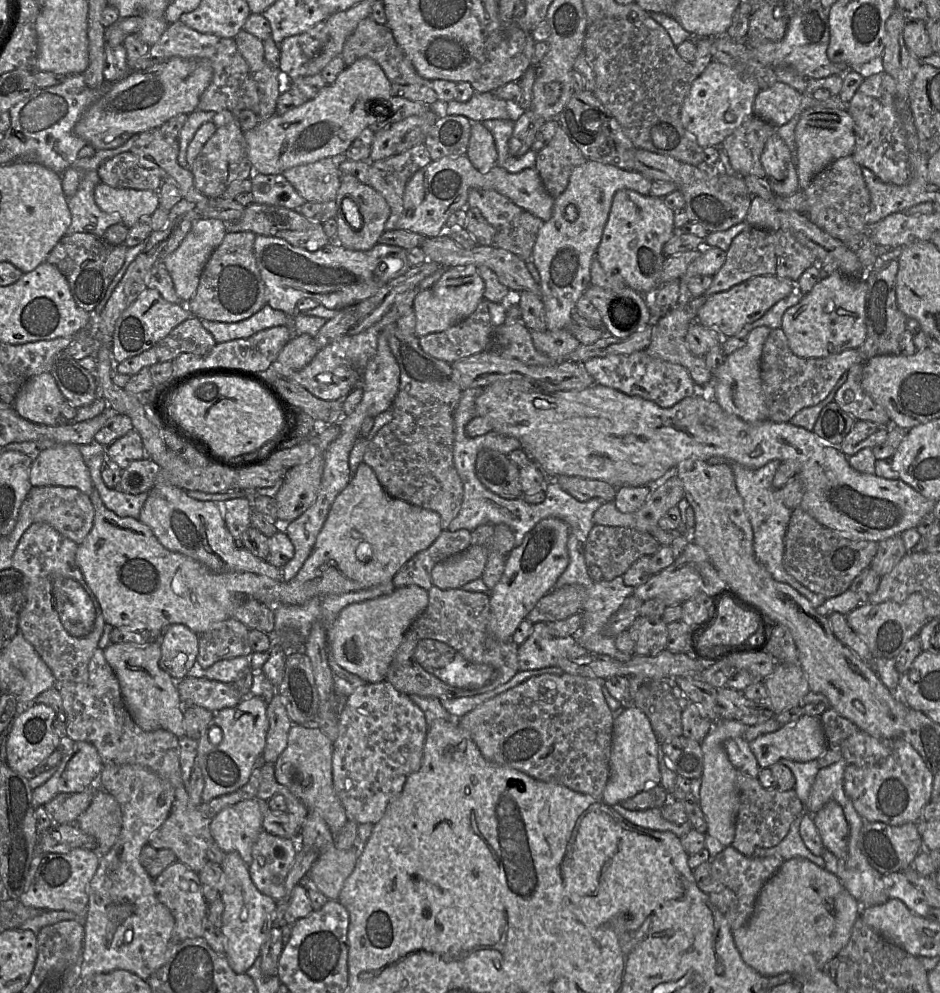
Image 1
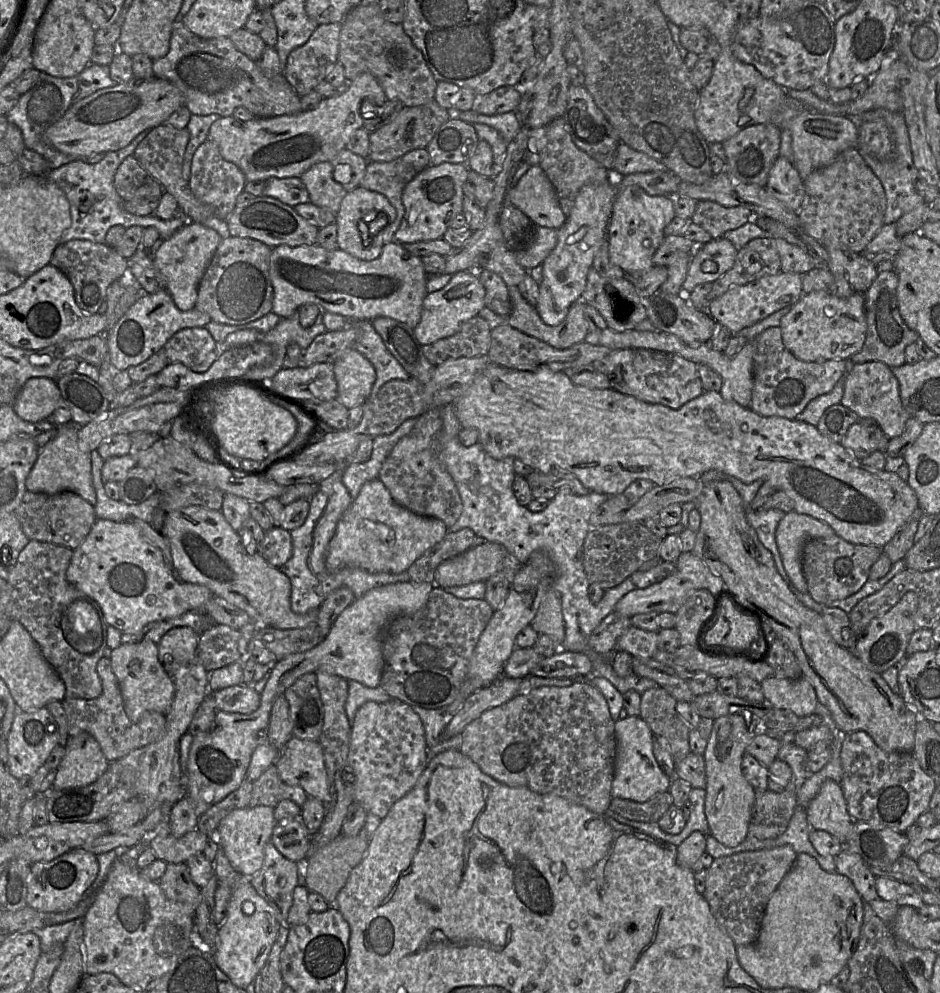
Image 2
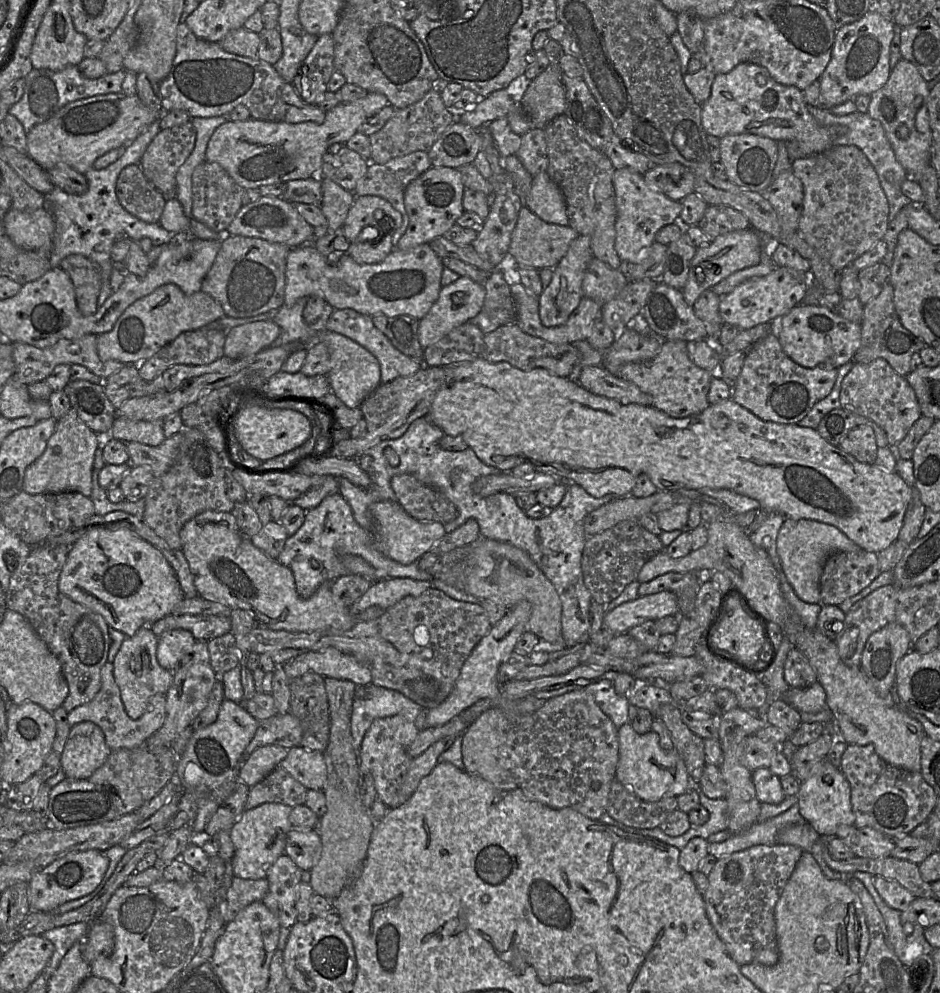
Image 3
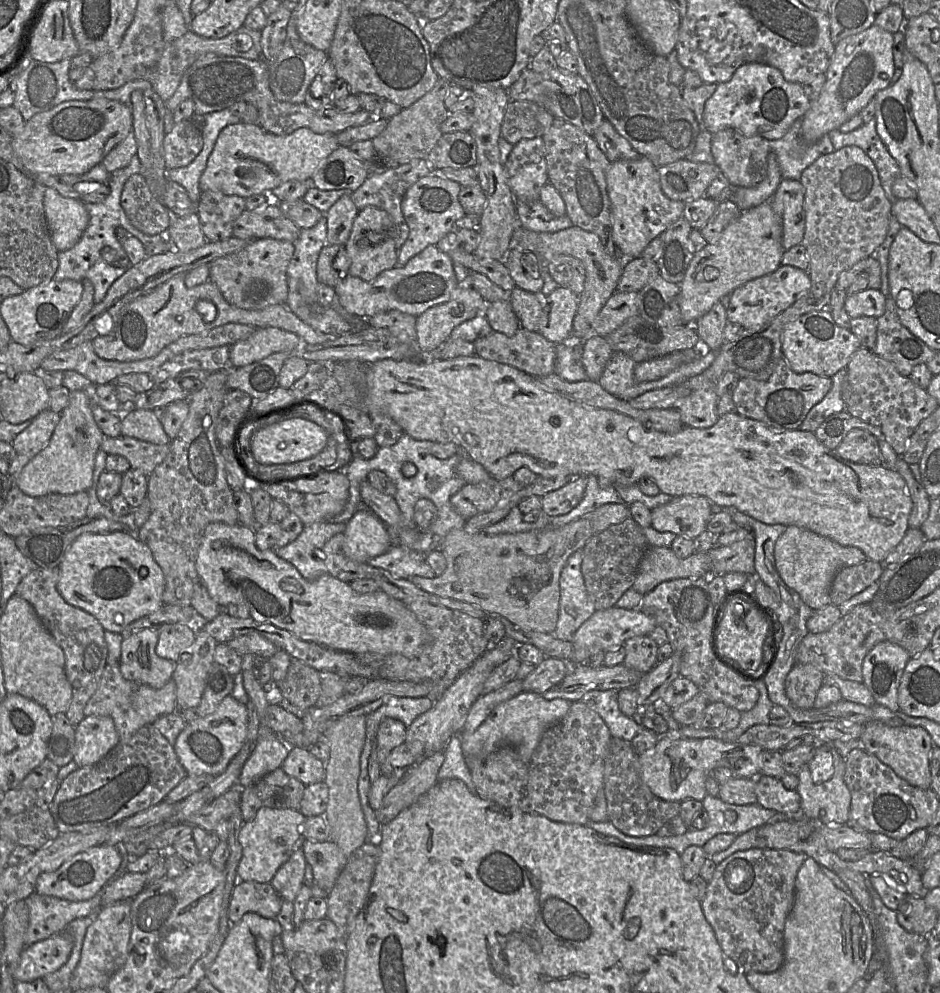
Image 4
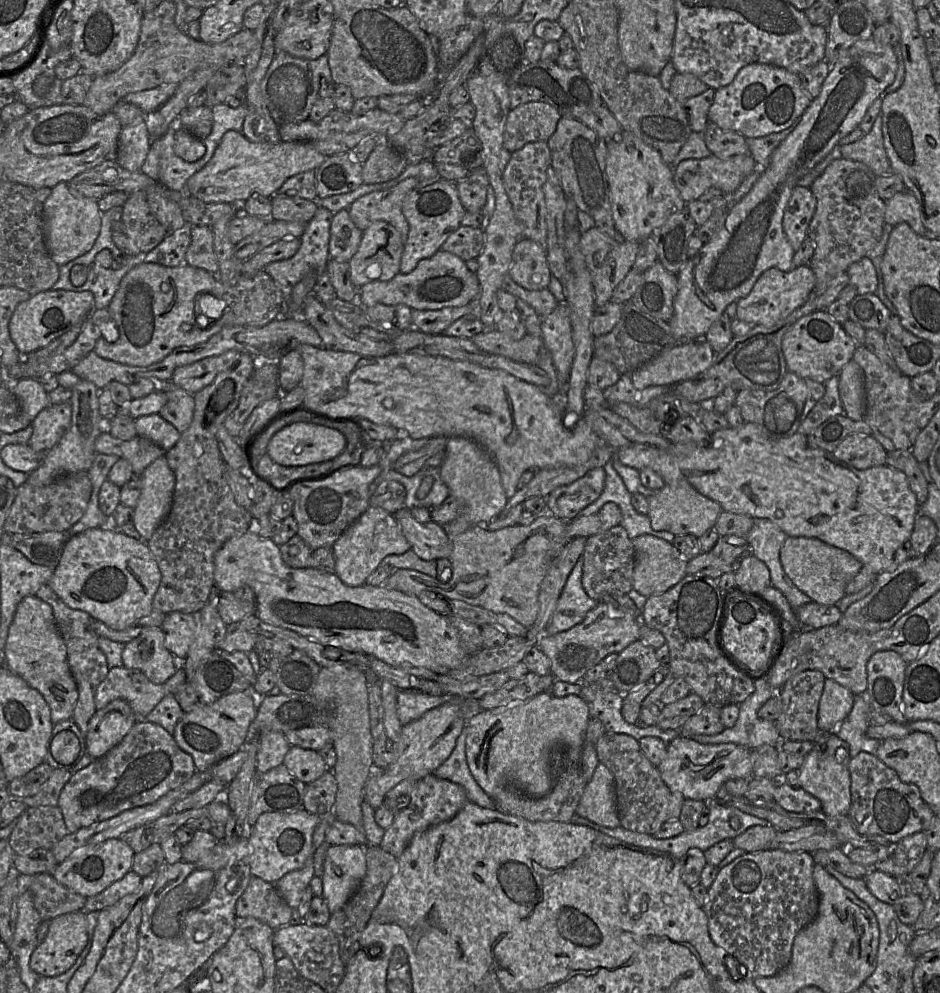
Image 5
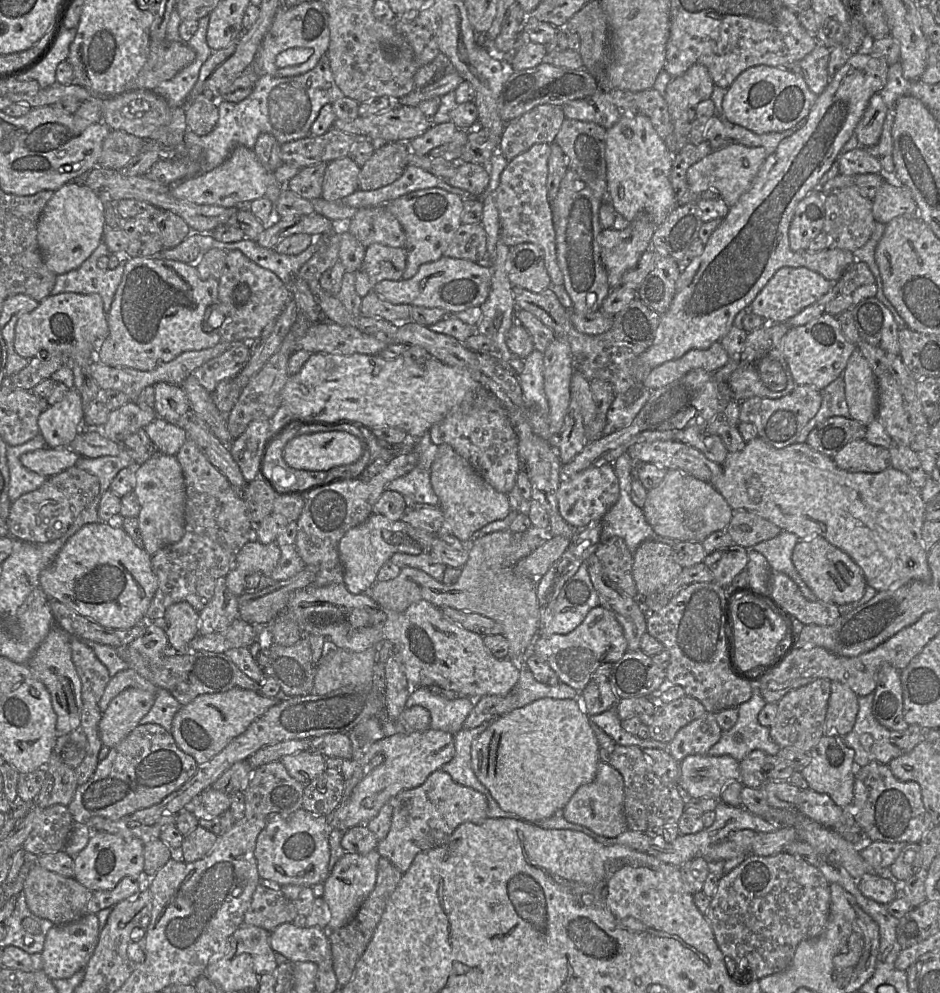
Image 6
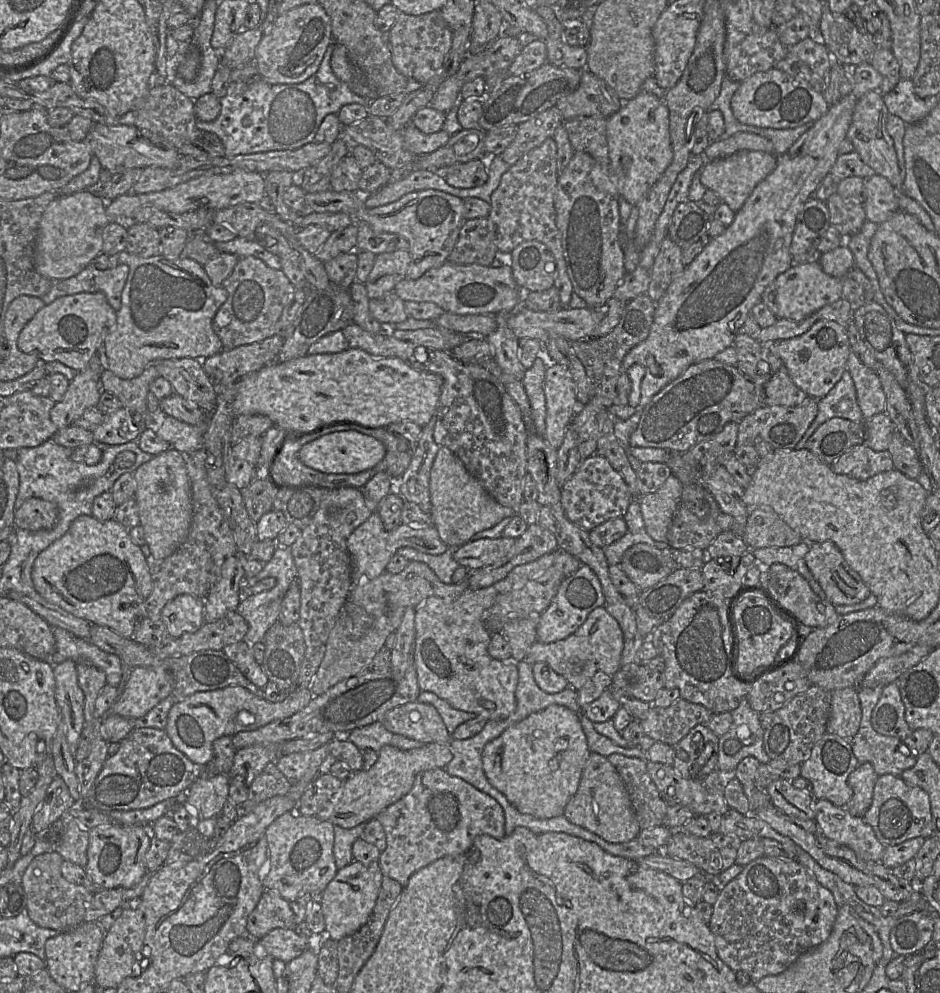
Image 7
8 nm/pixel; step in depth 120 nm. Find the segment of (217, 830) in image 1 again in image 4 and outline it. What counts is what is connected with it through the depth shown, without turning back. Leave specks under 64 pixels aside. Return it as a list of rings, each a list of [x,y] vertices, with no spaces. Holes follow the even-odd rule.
[[[262,807],[255,818],[244,822],[239,833],[242,857],[237,867],[239,880],[271,883],[278,869],[298,847],[305,816],[300,810]]]

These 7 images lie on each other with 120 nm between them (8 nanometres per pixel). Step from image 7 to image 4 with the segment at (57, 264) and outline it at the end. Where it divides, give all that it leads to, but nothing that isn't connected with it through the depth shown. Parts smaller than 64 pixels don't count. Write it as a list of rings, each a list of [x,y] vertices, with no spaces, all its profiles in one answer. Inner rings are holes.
[[[54,188],[45,191],[44,213],[57,251],[75,246],[89,224],[89,214],[83,201],[63,197]]]

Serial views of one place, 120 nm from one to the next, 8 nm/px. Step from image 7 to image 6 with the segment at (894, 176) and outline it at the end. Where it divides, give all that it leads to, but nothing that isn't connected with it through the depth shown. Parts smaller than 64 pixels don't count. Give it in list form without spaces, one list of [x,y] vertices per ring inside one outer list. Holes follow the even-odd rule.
[[[880,93],[874,94],[855,129],[860,146],[871,147],[879,142],[887,112]]]

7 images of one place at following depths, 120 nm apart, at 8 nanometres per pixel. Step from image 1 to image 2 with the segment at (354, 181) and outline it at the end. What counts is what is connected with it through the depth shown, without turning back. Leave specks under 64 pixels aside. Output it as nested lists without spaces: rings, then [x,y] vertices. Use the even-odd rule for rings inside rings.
[[[361,186],[347,192],[346,196],[341,201],[339,211],[336,214],[336,225],[338,227],[337,244],[339,249],[363,261],[372,261],[377,259],[381,255],[383,247],[395,239],[394,235],[401,224],[401,220],[395,220],[396,216],[395,208],[383,194],[367,190]],[[375,211],[385,213],[388,217],[389,223],[384,229],[370,236],[371,241],[365,241],[364,245],[359,223],[364,220],[368,226],[369,232],[371,229],[371,219],[369,214]]]

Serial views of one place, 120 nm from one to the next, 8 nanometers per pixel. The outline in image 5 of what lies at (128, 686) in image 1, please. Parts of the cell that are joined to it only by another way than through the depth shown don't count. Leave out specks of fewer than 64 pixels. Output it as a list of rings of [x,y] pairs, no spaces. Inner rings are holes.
[[[162,627],[147,628],[126,643],[122,659],[124,667],[140,670],[155,684],[167,682],[177,671],[174,655],[165,646]]]

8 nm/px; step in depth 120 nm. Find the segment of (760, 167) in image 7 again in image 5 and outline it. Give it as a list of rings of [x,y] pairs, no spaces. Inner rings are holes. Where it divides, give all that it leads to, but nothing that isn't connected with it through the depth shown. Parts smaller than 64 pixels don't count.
[[[711,154],[702,159],[687,159],[673,169],[673,180],[682,199],[688,204],[698,200],[709,188],[719,188],[729,197],[741,185],[744,179],[757,170],[757,164],[751,154],[736,155],[729,159],[720,159]]]

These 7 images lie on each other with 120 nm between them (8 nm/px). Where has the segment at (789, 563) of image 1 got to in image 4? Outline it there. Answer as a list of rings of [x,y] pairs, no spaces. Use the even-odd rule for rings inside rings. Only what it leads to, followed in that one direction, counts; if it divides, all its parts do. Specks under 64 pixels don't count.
[[[866,559],[864,562],[840,569],[835,575],[831,588],[831,603],[839,606],[862,592],[872,583],[877,582],[884,569],[884,564]]]

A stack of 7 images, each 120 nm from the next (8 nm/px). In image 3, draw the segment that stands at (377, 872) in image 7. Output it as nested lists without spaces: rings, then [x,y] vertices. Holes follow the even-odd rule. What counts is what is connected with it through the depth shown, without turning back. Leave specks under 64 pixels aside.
[[[292,828],[287,834],[284,853],[301,869],[310,871],[319,861],[322,843],[317,829]]]

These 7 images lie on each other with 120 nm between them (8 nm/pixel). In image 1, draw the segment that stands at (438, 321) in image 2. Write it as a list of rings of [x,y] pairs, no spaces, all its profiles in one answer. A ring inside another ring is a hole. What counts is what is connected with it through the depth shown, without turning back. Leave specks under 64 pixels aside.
[[[467,264],[445,268],[436,283],[421,290],[414,298],[415,335],[420,338],[430,333],[441,332],[467,318],[484,298],[484,288],[477,266]]]

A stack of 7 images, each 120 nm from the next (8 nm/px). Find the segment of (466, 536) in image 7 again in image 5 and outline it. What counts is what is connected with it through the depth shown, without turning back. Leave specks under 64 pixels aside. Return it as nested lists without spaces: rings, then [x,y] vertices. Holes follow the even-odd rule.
[[[465,437],[448,438],[440,477],[448,487],[450,495],[462,502],[458,517],[444,526],[450,537],[455,537],[474,525],[486,525],[504,512],[508,499],[499,469],[492,457],[473,440]]]

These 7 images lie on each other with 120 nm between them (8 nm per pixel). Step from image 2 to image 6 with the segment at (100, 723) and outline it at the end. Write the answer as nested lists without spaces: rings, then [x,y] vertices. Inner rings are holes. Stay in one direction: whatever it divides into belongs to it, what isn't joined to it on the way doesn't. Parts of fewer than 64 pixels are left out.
[[[133,668],[118,672],[107,684],[103,696],[99,702],[99,709],[105,712],[110,702],[127,688],[138,688],[151,693],[156,693],[159,689],[152,682],[141,676]]]

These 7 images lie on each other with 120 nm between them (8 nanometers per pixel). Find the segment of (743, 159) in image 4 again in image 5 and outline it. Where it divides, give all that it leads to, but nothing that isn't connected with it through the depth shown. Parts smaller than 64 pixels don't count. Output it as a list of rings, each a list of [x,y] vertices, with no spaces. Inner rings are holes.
[[[708,121],[703,134],[708,149],[720,159],[750,154],[746,138],[737,132],[723,130],[713,122]]]

